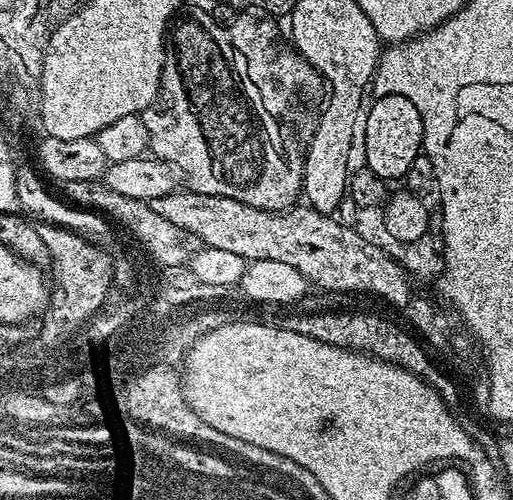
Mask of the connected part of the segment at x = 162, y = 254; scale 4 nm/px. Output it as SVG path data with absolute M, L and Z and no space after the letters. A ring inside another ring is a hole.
M102 180L67 181L61 185L64 198L74 206L89 210L95 209L111 217L117 224L127 228L128 233L143 247L142 254L163 261L185 265L191 257L185 240L185 235L173 223L153 211L146 200L124 196L108 189Z

